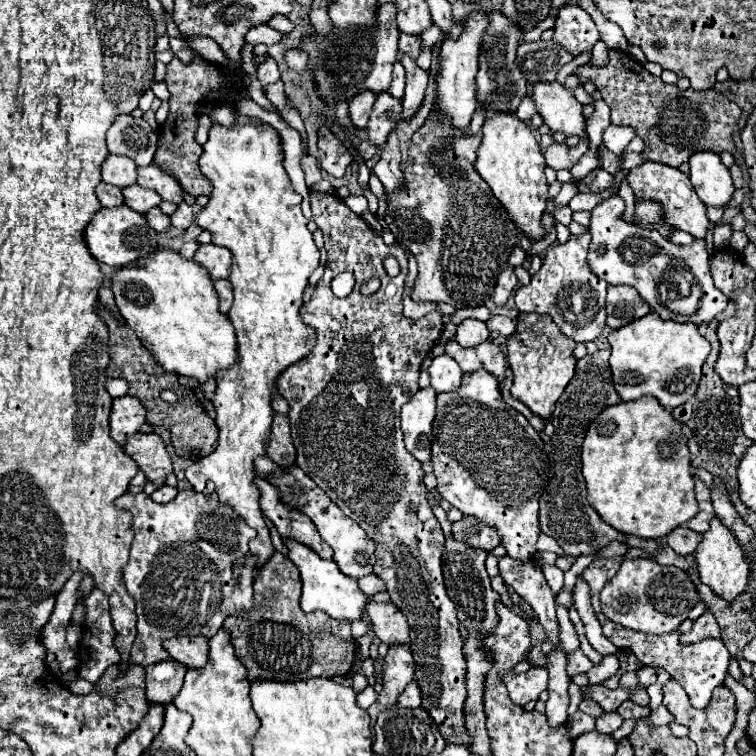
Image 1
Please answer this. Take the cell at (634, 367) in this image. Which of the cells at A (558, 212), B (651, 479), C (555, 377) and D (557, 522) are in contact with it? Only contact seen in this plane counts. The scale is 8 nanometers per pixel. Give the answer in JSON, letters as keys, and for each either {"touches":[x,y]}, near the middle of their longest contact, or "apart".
{"A":"apart","B":{"touches":[652,397]},"C":"apart","D":{"touches":[611,375]}}

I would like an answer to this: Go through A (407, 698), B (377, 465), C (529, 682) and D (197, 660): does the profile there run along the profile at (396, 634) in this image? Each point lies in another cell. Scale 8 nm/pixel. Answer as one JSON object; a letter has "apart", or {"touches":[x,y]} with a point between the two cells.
{"A":"apart","B":{"touches":[405,619]},"C":"apart","D":"apart"}

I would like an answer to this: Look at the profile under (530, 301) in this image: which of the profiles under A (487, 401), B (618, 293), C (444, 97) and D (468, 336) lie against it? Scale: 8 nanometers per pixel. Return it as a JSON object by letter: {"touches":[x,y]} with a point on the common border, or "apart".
{"A":"apart","B":{"touches":[604,306]},"C":"apart","D":"apart"}

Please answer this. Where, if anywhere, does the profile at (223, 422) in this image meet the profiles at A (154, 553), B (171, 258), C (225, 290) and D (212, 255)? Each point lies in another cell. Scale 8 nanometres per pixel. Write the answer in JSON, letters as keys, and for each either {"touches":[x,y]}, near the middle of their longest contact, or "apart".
{"A":{"touches":[232,509]},"B":{"touches":[235,349]},"C":{"touches":[232,294]},"D":{"touches":[230,255]}}

